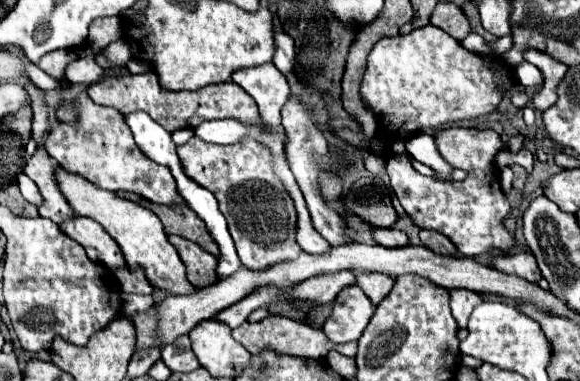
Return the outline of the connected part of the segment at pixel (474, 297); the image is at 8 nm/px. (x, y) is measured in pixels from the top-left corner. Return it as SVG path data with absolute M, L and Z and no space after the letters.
M451 289L449 295L451 295L451 309L453 309L453 317L457 325L467 327L469 313L473 311L475 305L483 301L483 295L475 291L467 291L467 289Z

